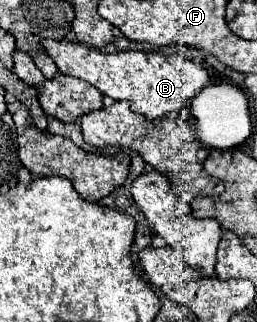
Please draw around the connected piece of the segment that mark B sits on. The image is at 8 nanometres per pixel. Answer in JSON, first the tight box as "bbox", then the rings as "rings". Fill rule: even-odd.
{"bbox":[43,39,209,119],"rings":[[[45,39],[43,47],[61,73],[91,83],[103,95],[109,95],[115,101],[119,99],[129,101],[135,113],[141,113],[149,119],[157,119],[173,109],[181,109],[187,101],[195,97],[197,91],[209,85],[209,73],[187,57],[173,59],[173,57],[163,57],[161,53],[155,51],[101,53],[83,43],[71,43],[65,39],[61,41]]]}

